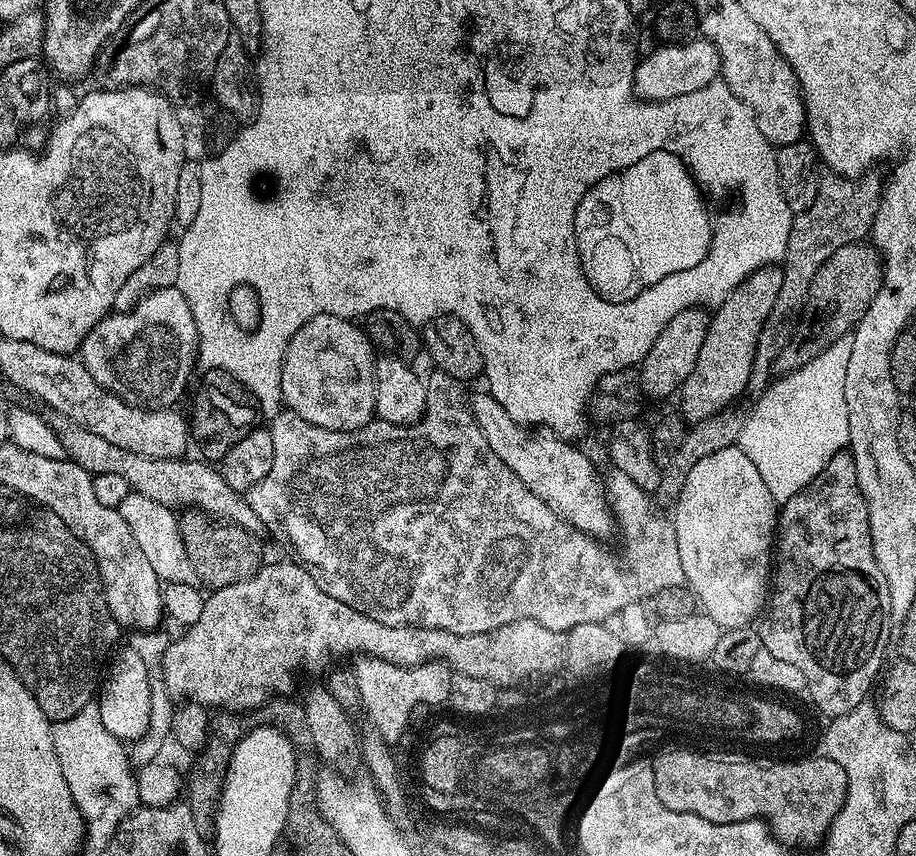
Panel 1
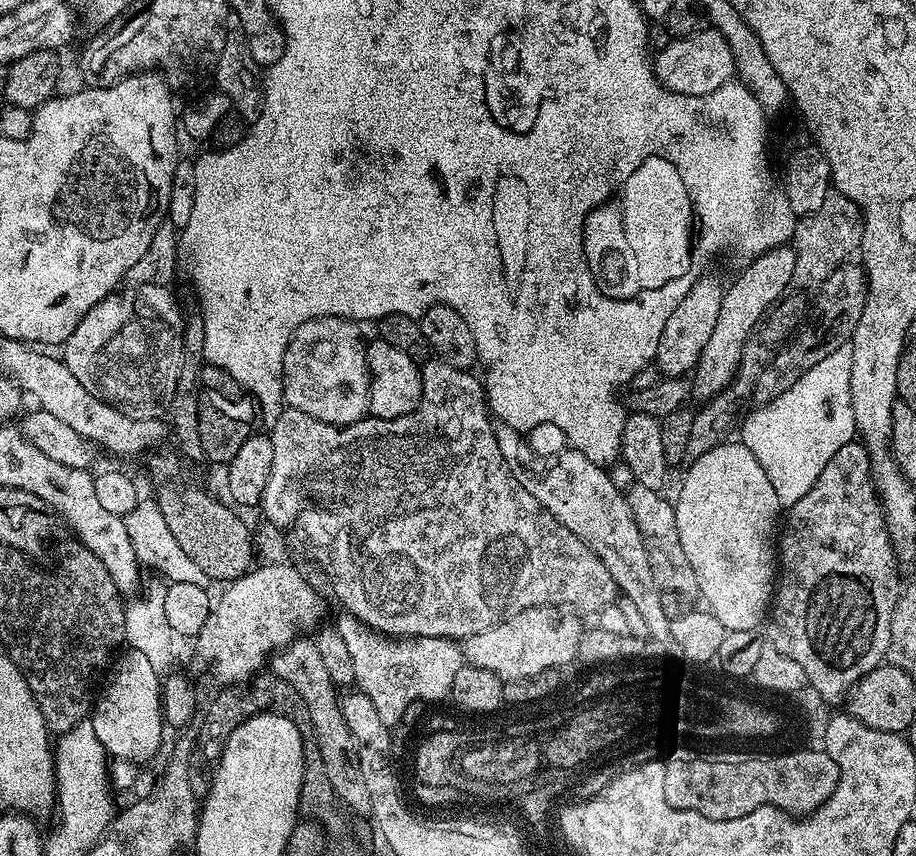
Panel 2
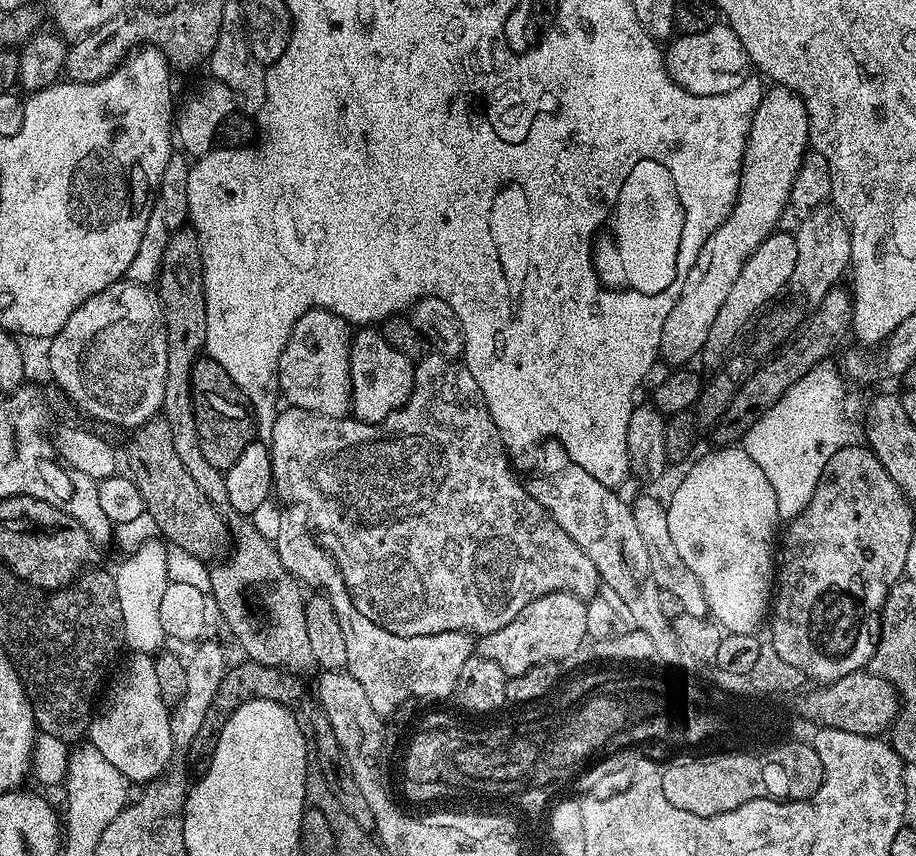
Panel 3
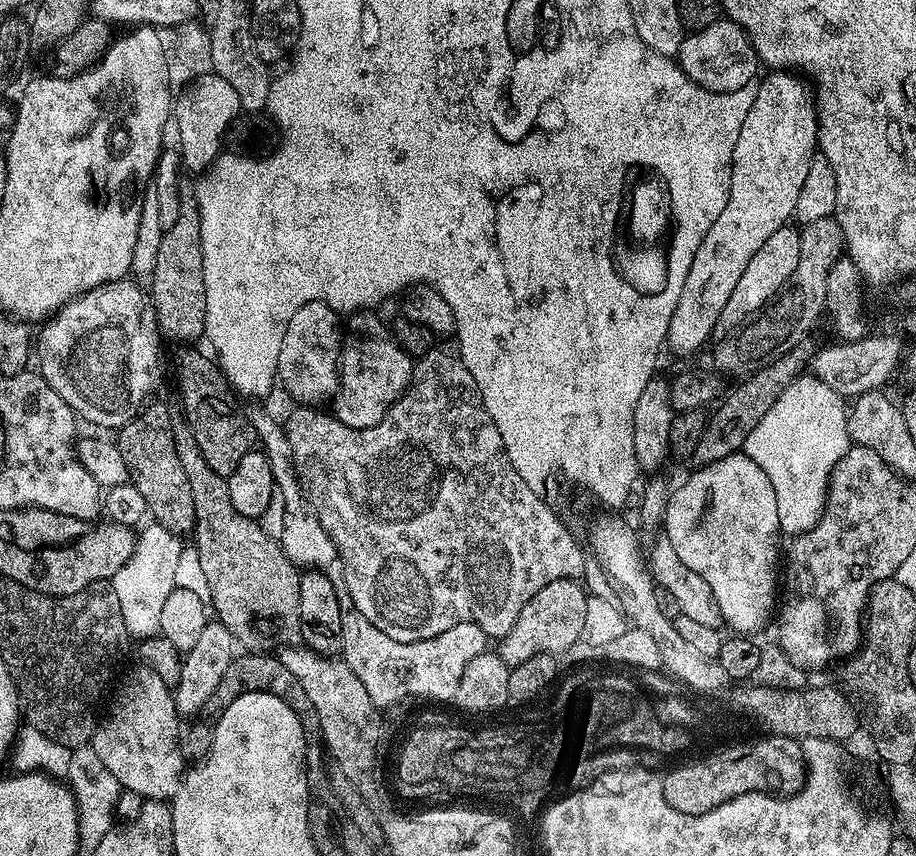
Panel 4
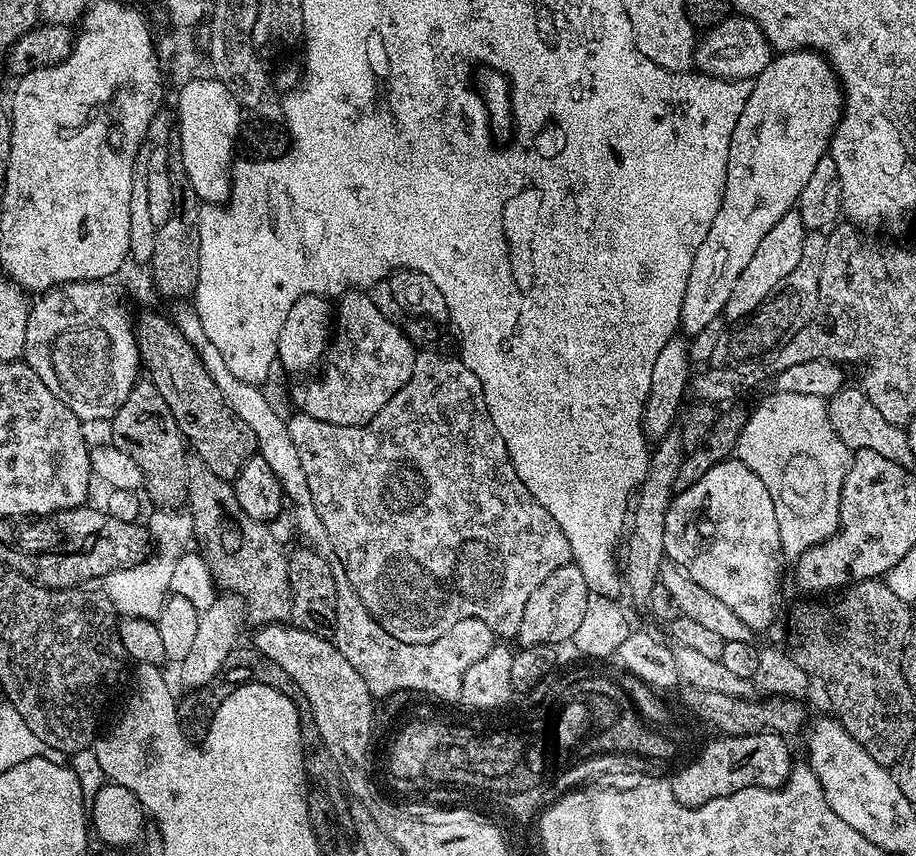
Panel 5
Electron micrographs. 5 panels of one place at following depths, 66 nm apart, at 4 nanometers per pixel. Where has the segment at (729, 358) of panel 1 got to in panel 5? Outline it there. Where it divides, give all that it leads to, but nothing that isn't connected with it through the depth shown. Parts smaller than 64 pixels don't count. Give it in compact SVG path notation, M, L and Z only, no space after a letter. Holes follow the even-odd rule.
M799 211L782 214L782 218L774 222L773 228L762 237L762 242L758 242L758 250L754 250L750 262L746 262L742 274L738 274L738 282L734 285L722 313L725 321L728 319L728 322L735 322L744 319L745 316L751 316L758 306L762 306L767 296L783 285L787 276L794 274L794 266L802 262L805 235L806 229Z

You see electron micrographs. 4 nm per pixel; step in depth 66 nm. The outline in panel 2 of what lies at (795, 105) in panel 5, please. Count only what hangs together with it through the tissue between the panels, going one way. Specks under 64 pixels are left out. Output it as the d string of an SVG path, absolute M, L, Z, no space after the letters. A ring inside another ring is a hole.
M715 276L708 277L703 282L696 282L689 297L678 302L678 306L667 319L654 361L655 367L660 367L665 377L687 377L695 368L702 354L702 346L706 346L710 333L718 323L718 310L722 310L725 285L719 283L721 281Z

